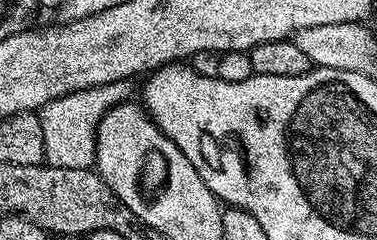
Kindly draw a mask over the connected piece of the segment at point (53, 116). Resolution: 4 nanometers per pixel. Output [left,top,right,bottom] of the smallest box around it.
[39,91,107,170]

